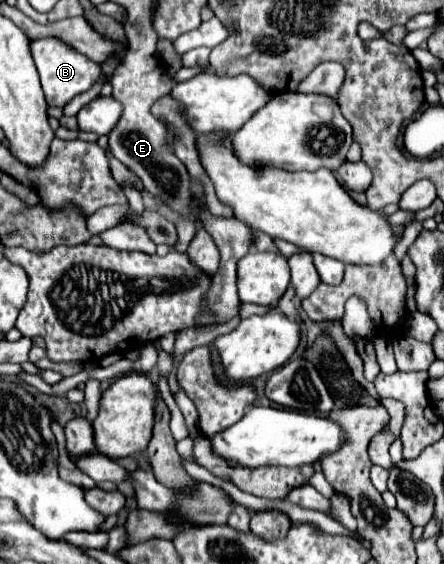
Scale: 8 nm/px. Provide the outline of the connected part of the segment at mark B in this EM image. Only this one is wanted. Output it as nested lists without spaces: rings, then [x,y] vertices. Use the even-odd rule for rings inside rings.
[[[35,39],[35,41],[31,41],[31,55],[35,59],[35,65],[37,65],[37,71],[41,77],[45,99],[51,107],[63,107],[75,95],[91,89],[91,85],[107,81],[107,75],[99,69],[99,63],[87,59],[83,53],[75,51],[71,45],[63,43],[61,39]]]

